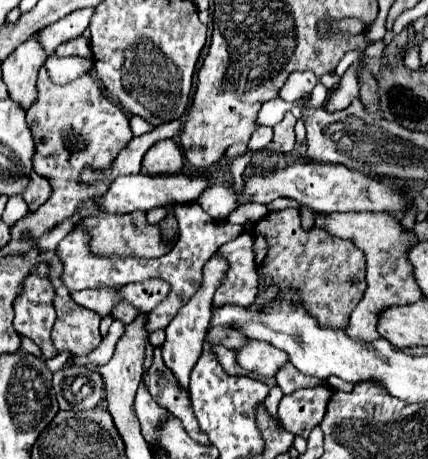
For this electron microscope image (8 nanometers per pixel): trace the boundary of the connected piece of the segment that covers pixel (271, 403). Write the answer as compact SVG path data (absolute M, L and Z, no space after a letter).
M275 386L270 389L267 397L264 400L265 407L267 408L269 414L273 416L273 418L279 419L277 411L278 411L278 404L282 399L282 397L283 393L281 389L279 388L279 386Z

